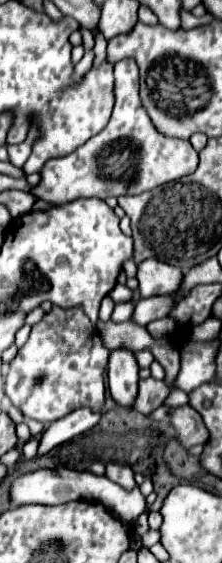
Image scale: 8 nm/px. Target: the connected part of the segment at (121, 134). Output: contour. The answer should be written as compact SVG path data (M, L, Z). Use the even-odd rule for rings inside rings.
M133 59L115 63L115 105L109 123L75 153L53 157L41 169L41 183L31 191L37 199L63 205L77 197L121 197L139 195L153 187L181 179L195 171L197 151L189 141L165 137L145 113L139 99L139 69ZM71 165L71 167L69 167Z

